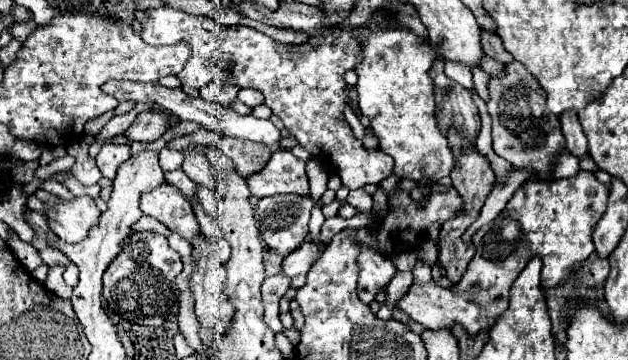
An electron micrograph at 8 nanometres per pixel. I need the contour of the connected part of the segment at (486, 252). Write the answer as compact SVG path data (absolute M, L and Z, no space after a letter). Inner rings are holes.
M579 171L577 177L571 179L551 179L551 183L523 183L515 195L509 199L507 207L501 211L501 215L483 225L475 235L473 235L473 245L475 245L475 257L469 261L469 267L461 281L449 289L435 285L425 275L431 275L431 269L417 261L415 271L413 271L413 285L409 287L407 295L399 299L399 309L403 309L413 321L421 323L423 327L431 331L441 331L441 329L453 329L453 325L461 325L467 335L475 337L481 331L491 331L495 321L507 311L509 307L509 289L515 281L515 275L527 265L529 259L539 257L543 261L541 269L541 289L555 289L561 283L565 283L571 273L575 271L577 265L589 259L589 255L595 251L591 243L591 231L595 223L603 217L607 209L607 197L609 189L601 185L593 173L589 171Z

